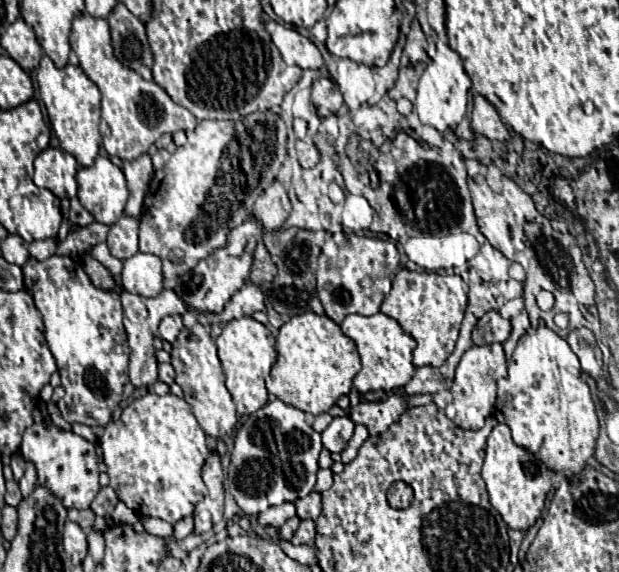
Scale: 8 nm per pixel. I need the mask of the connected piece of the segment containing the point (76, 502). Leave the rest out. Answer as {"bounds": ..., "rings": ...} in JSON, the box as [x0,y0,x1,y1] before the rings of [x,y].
{"bounds":[20,422,100,510],"rings":[[[44,422],[32,424],[24,432],[20,454],[24,456],[24,460],[34,462],[34,466],[38,470],[38,484],[50,488],[56,496],[60,496],[66,508],[84,510],[96,498],[96,494],[100,490],[96,448],[94,448],[94,444],[86,442],[82,436],[78,436],[74,432],[60,432],[50,422],[48,422],[48,428],[44,428]]]}

